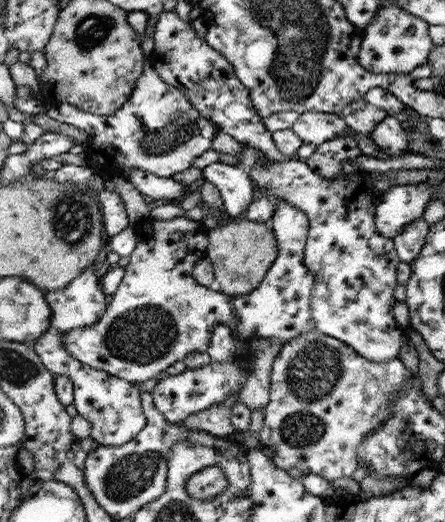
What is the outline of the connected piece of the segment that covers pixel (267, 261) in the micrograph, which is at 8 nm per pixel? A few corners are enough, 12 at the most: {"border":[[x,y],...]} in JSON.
{"border":[[265,223],[208,232],[215,288],[245,296],[277,259]]}

